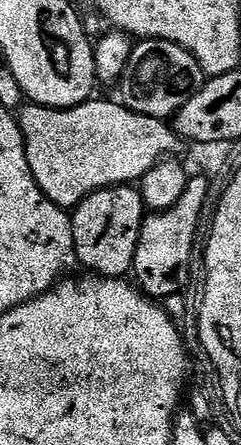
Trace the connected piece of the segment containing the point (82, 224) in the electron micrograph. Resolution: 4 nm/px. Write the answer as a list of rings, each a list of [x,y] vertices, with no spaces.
[[[111,185],[108,189],[99,189],[90,193],[80,205],[72,210],[73,246],[77,252],[77,260],[86,265],[90,274],[98,277],[124,278],[133,268],[135,251],[141,234],[141,224],[145,222],[147,210],[145,201],[141,198],[140,188],[128,185]]]

